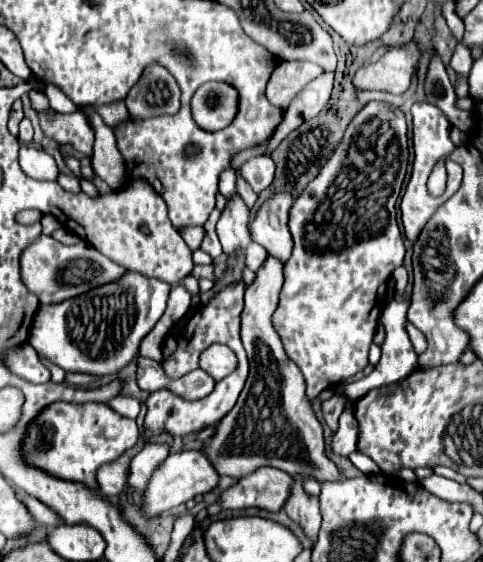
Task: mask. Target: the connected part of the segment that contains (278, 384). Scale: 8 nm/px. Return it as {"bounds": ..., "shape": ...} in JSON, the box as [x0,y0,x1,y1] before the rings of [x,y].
{"bounds":[203,256,339,482],"shape":[[[269,256],[265,266],[257,272],[257,278],[251,286],[247,286],[245,290],[245,310],[243,310],[243,322],[241,322],[241,338],[243,338],[243,346],[247,350],[249,356],[249,378],[245,382],[245,388],[235,404],[235,408],[217,424],[217,434],[213,436],[209,448],[205,448],[203,452],[207,452],[209,460],[213,462],[213,466],[217,468],[217,472],[221,476],[235,476],[235,478],[243,478],[251,472],[255,472],[257,468],[263,466],[275,466],[291,476],[301,476],[301,478],[315,478],[319,482],[325,480],[339,480],[339,470],[337,466],[325,456],[325,440],[323,440],[323,428],[317,422],[313,408],[311,408],[311,400],[305,394],[305,380],[303,374],[299,372],[297,364],[287,356],[281,336],[275,332],[273,326],[273,312],[279,304],[279,292],[283,286],[283,264]]]}

